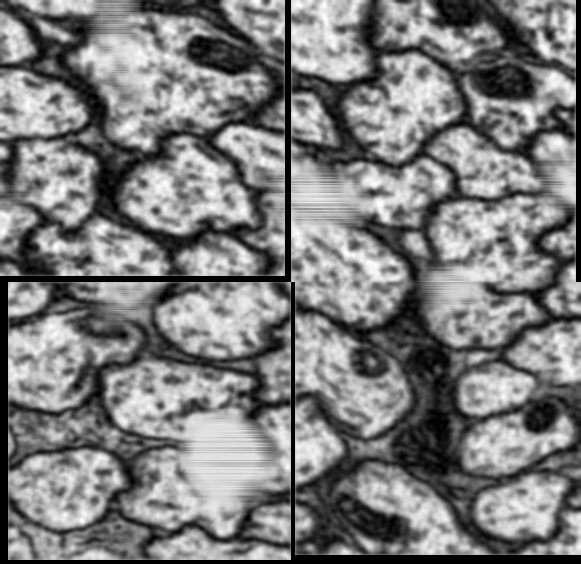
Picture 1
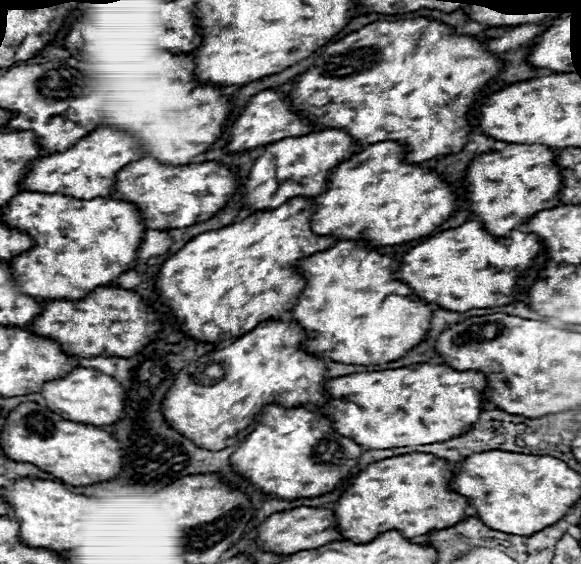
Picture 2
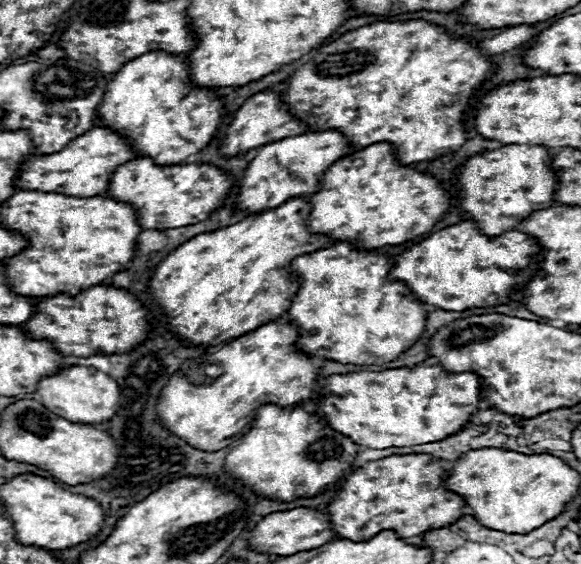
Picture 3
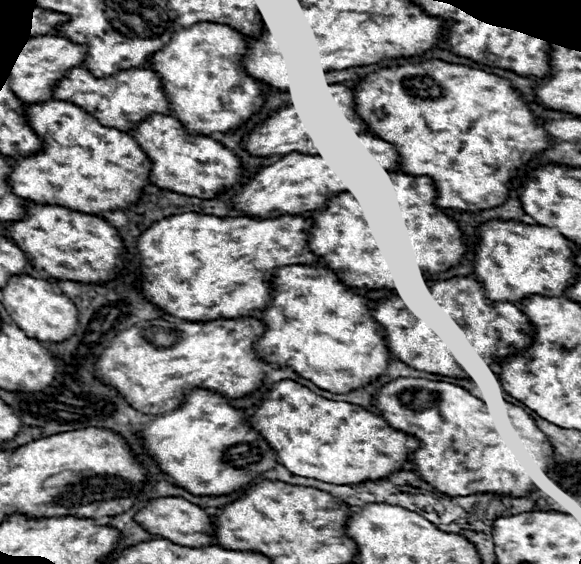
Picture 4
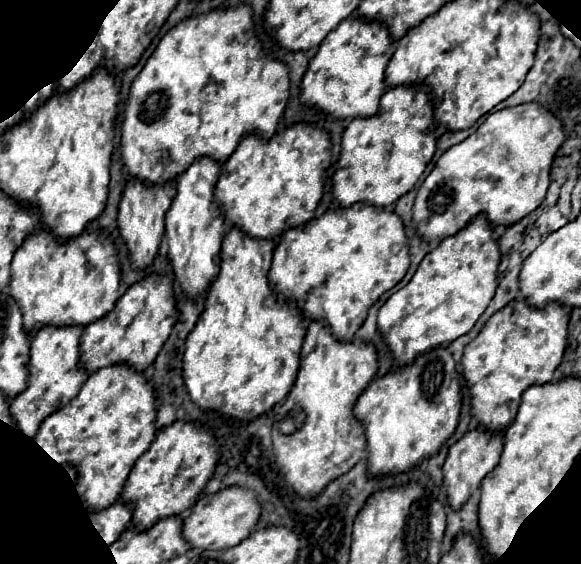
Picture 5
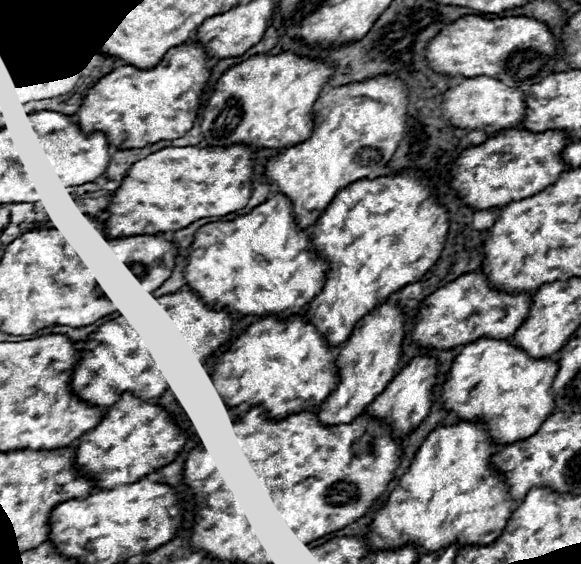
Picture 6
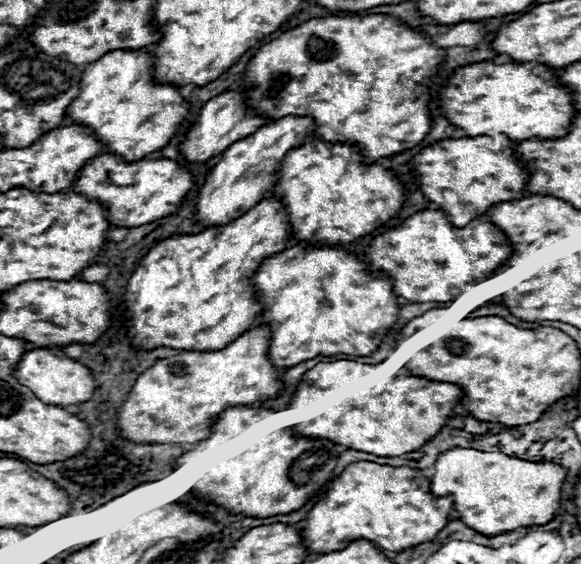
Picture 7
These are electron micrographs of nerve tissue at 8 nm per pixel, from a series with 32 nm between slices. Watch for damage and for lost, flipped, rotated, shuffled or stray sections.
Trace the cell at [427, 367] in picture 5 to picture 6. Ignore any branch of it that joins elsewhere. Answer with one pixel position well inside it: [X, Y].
[263, 102]

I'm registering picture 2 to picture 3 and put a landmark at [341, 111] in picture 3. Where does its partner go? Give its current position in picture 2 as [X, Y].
[341, 111]

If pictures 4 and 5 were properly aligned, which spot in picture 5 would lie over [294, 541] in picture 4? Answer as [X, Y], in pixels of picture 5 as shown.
[532, 353]

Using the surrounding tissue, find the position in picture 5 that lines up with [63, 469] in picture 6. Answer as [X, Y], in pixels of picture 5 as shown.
[389, 19]

